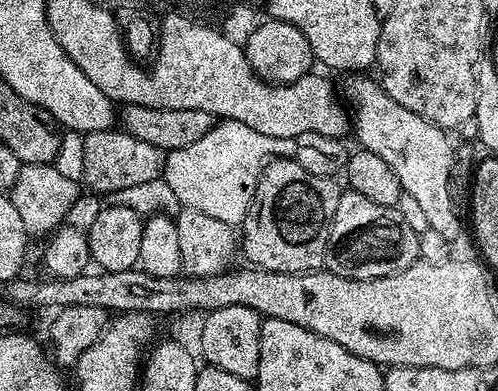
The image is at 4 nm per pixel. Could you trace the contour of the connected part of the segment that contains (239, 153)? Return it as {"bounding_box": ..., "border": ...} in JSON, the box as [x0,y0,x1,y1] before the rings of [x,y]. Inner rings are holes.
{"bounding_box":[163,120,295,227],"border":[[[222,120],[194,144],[168,152],[163,178],[182,208],[202,211],[235,227],[245,220],[267,160],[292,158],[295,143],[291,138],[268,137],[242,122]]]}

